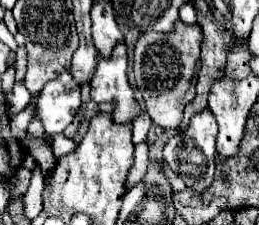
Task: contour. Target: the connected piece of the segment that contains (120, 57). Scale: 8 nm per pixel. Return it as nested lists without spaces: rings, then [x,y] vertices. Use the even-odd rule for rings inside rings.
[[[120,44],[120,48],[112,52],[112,60],[100,60],[98,56],[98,68],[90,82],[94,102],[114,104],[114,110],[110,112],[114,124],[132,124],[142,110],[126,78],[126,68],[128,68],[126,46]]]

